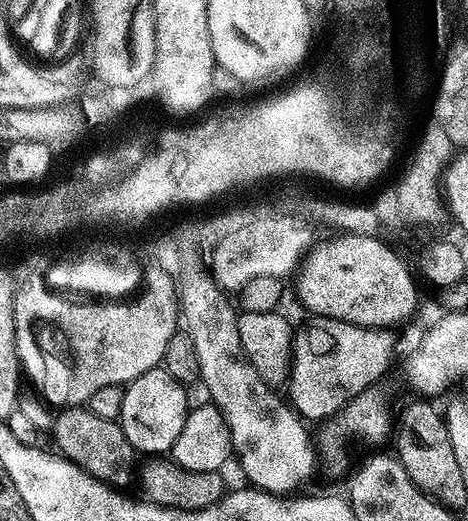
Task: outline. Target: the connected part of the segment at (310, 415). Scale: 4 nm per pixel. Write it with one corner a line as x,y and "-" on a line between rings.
323,319
294,332
293,361
290,368
291,405
304,420
315,423
334,417
359,392
372,388
388,369
397,343
390,328
367,328

